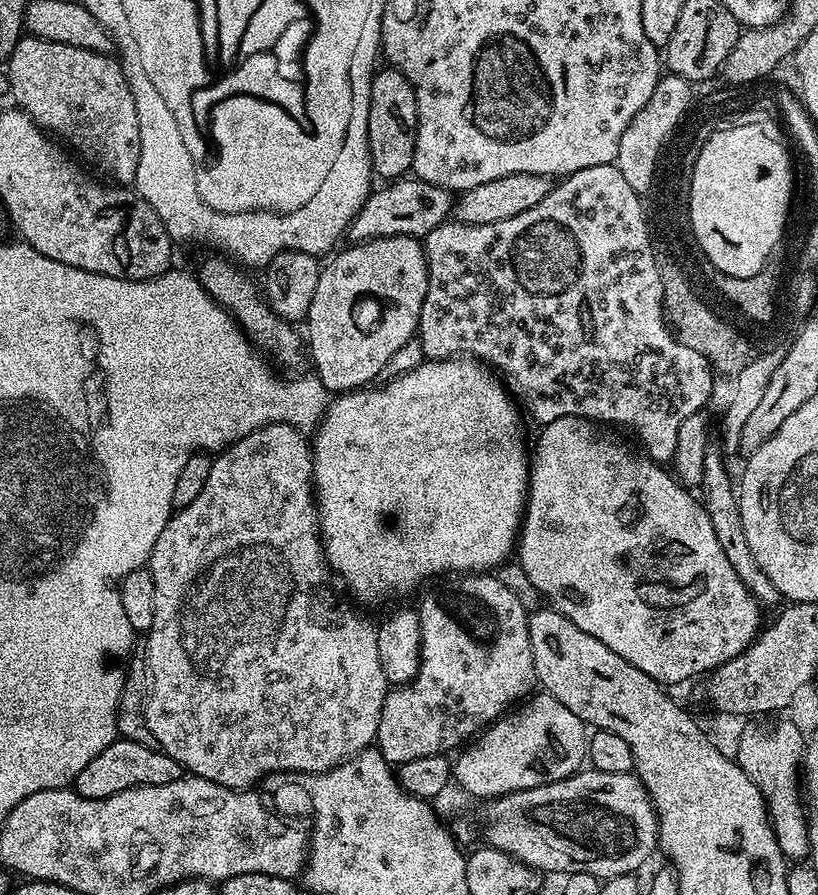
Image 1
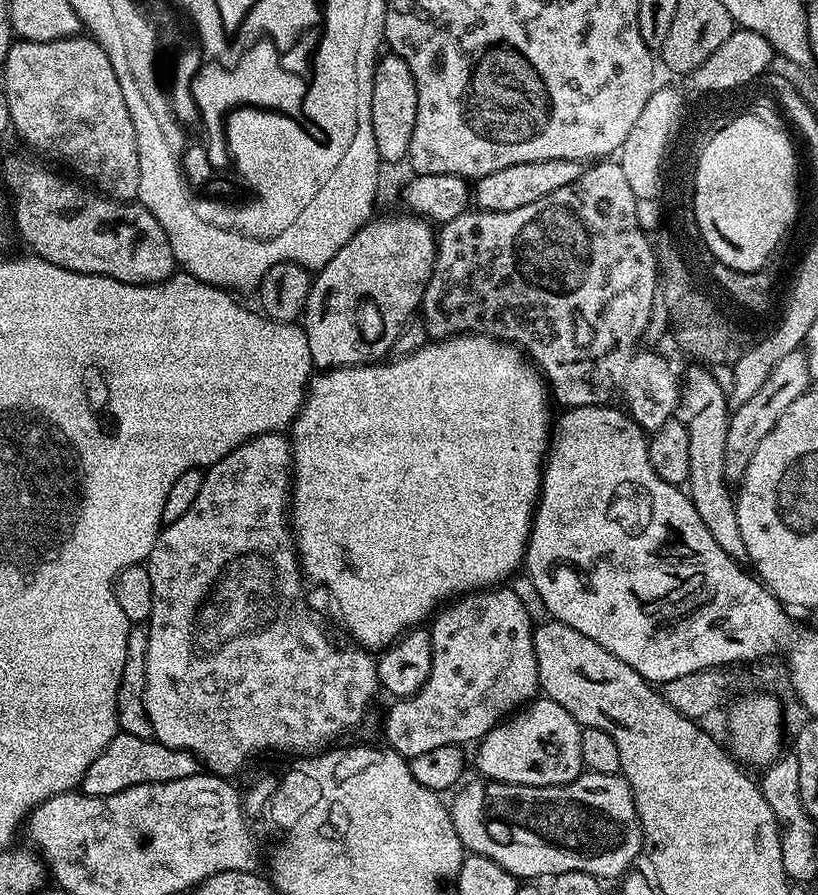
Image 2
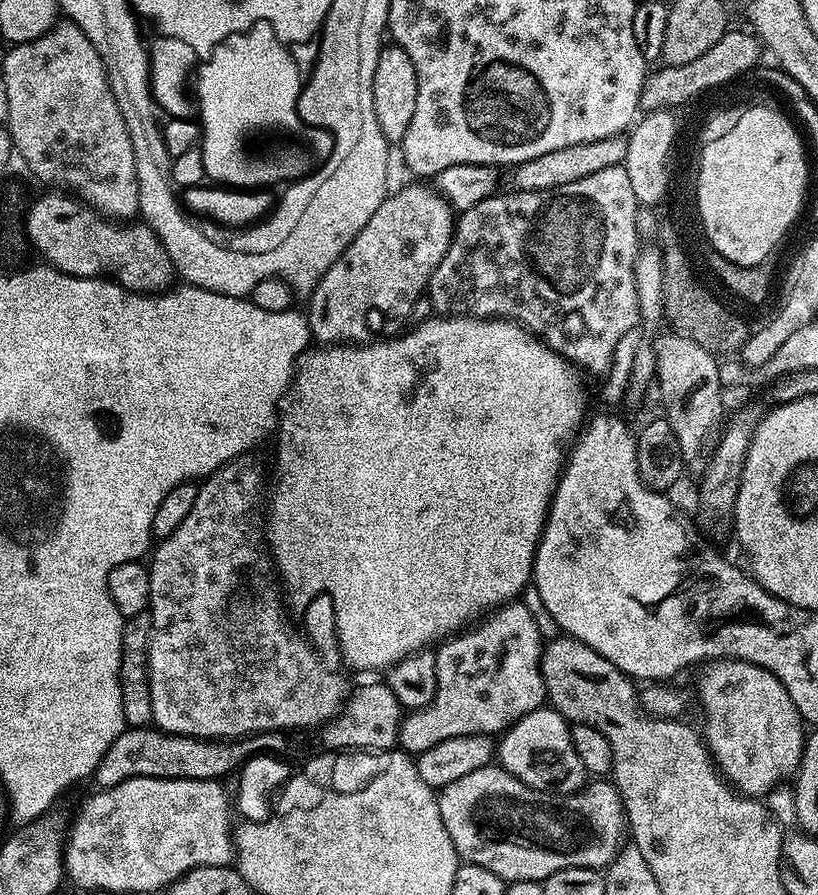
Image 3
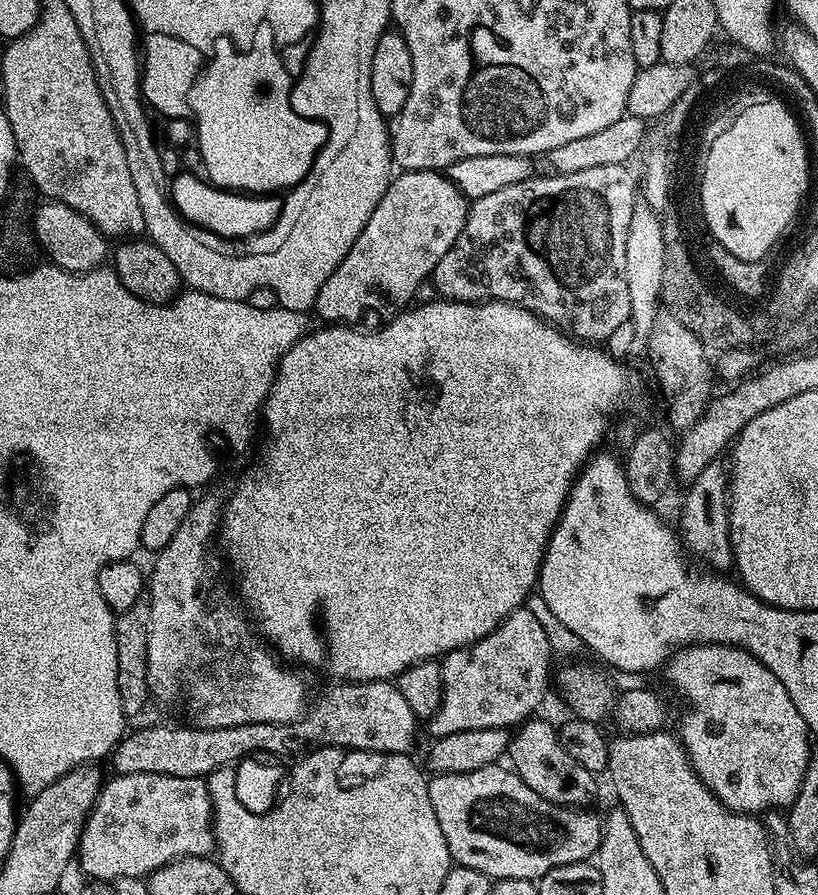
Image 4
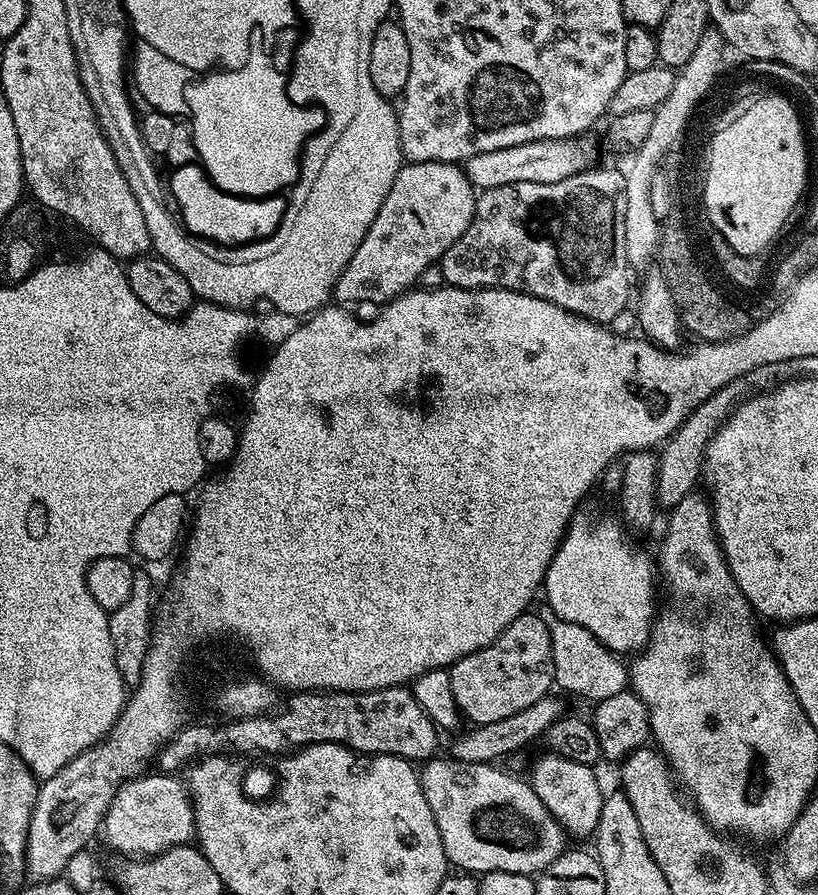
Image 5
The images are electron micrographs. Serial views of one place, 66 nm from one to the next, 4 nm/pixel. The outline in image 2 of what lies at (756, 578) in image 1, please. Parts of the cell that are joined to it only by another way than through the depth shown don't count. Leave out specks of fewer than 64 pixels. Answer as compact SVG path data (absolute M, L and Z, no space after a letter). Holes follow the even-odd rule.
M693 366L688 376L685 375L680 403L677 405L677 419L684 424L689 435L689 476L686 491L718 546L726 554L730 554L732 560L744 564L748 561L748 555L741 531L738 530L736 501L724 479L726 430L730 415L728 394L712 374L707 368Z

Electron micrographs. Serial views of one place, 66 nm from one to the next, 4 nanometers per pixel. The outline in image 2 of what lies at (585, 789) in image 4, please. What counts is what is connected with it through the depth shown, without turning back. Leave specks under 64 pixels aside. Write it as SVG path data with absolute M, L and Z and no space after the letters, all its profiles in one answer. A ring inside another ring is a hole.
M536 698L527 706L519 709L515 714L503 719L499 724L495 724L486 735L484 739L479 741L476 752L476 764L480 767L479 775L486 780L497 780L503 784L525 784L526 786L534 786L535 788L558 788L563 785L574 782L580 773L585 771L584 759L582 758L582 734L580 733L582 725L574 719L566 710L562 710L562 706L558 706L558 702L547 698Z

